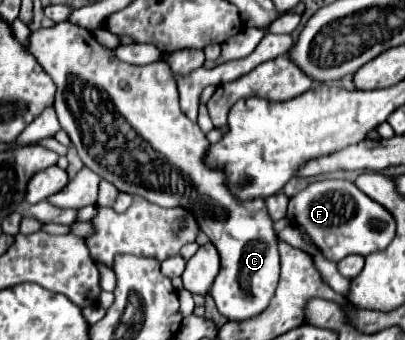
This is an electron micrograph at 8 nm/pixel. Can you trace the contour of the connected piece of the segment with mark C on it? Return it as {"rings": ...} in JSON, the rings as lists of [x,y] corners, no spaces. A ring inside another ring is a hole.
{"rings":[[[56,23],[50,29],[40,29],[30,33],[30,41],[24,47],[42,69],[56,83],[56,115],[62,129],[70,135],[80,159],[86,167],[98,173],[102,179],[110,181],[118,191],[128,195],[146,197],[146,201],[162,207],[184,207],[190,209],[198,221],[202,233],[214,243],[220,253],[220,271],[210,287],[210,295],[218,311],[234,321],[250,319],[262,313],[270,299],[274,297],[280,273],[278,259],[278,235],[274,231],[274,221],[268,215],[262,197],[250,201],[238,201],[230,189],[226,189],[226,175],[222,169],[206,165],[206,153],[210,141],[192,123],[178,105],[178,87],[174,73],[166,61],[156,61],[150,65],[130,65],[114,55],[114,49],[98,45],[88,29],[74,23]]]}

